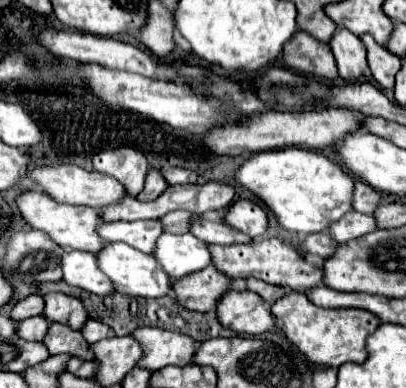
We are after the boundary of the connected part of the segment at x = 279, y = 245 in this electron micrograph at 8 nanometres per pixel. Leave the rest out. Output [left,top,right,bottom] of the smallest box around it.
[209,238,323,292]

